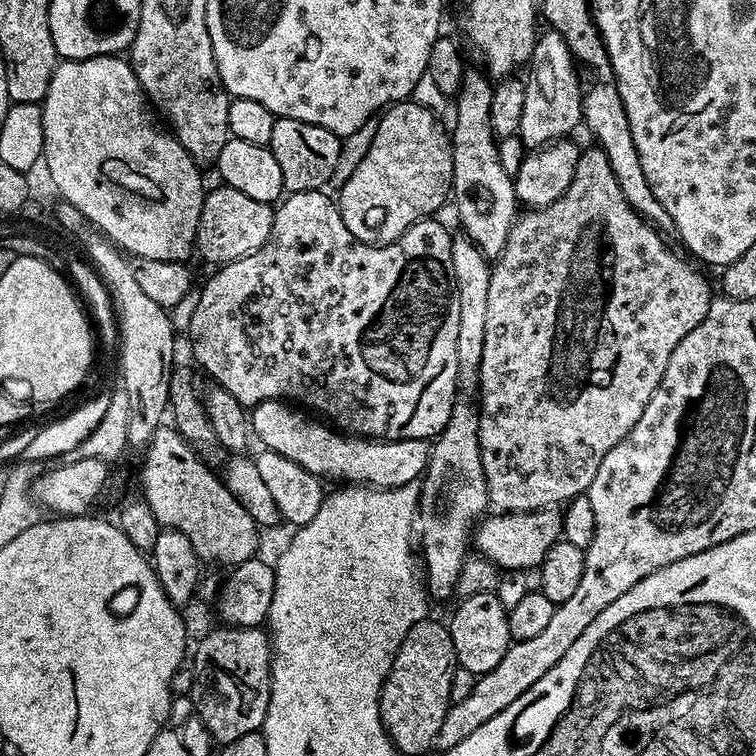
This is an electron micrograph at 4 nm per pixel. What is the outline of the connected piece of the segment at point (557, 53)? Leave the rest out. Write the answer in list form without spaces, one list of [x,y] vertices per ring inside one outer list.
[[[551,30],[539,33],[527,72],[524,87],[526,103],[522,106],[522,122],[518,140],[521,140],[528,150],[535,150],[546,144],[553,144],[555,140],[571,137],[572,131],[576,127],[579,129],[582,124],[584,94],[577,61],[572,55],[570,46],[562,38],[562,34]]]

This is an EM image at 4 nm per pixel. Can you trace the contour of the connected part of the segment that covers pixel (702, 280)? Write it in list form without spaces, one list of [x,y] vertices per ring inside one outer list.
[[[598,146],[591,147],[581,151],[574,178],[562,198],[550,202],[545,208],[524,210],[517,215],[504,249],[491,265],[490,290],[486,297],[486,336],[482,342],[478,369],[478,415],[482,470],[486,474],[488,499],[491,507],[501,513],[538,512],[541,508],[560,506],[587,493],[590,482],[594,482],[594,474],[598,474],[598,466],[602,466],[602,458],[606,458],[606,454],[610,454],[610,450],[614,450],[614,446],[618,446],[618,442],[634,430],[634,422],[642,418],[646,402],[650,402],[654,390],[658,390],[662,374],[666,374],[674,346],[678,346],[678,342],[682,342],[682,338],[686,338],[686,334],[690,334],[690,330],[706,318],[714,299],[712,288],[707,278],[695,268],[697,265],[691,259],[683,260],[656,233],[659,231],[632,209],[622,194],[622,186],[618,186],[618,178],[614,178],[614,170],[610,170],[610,158],[606,158]]]

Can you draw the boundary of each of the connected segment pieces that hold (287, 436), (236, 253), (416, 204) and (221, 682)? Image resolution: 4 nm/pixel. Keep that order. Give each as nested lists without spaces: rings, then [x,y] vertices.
[[[263,400],[251,409],[250,428],[267,451],[278,452],[292,462],[298,462],[310,470],[310,474],[325,481],[344,480],[340,482],[352,486],[397,488],[400,484],[419,481],[428,467],[430,444],[427,440],[369,440],[333,430],[327,423],[311,418],[316,419],[291,403]]]
[[[219,187],[205,195],[194,245],[195,251],[201,252],[212,266],[223,266],[258,251],[270,238],[274,211],[273,205],[254,202],[254,198],[246,198],[239,190]]]
[[[409,98],[399,104],[393,104],[383,109],[382,115],[378,119],[378,130],[374,134],[374,142],[370,142],[370,150],[366,150],[366,158],[358,162],[358,170],[346,178],[346,182],[338,189],[338,207],[342,214],[342,222],[346,222],[346,230],[354,234],[363,244],[389,244],[394,242],[409,228],[411,224],[416,224],[419,220],[431,217],[444,204],[444,199],[449,199],[452,186],[452,146],[449,133],[446,128],[439,124],[437,113],[426,110],[426,106],[416,103],[415,99]]]
[[[213,627],[208,637],[195,645],[196,649],[196,708],[195,715],[205,724],[213,741],[223,746],[242,738],[242,734],[257,731],[266,718],[272,689],[272,646],[263,627]]]

